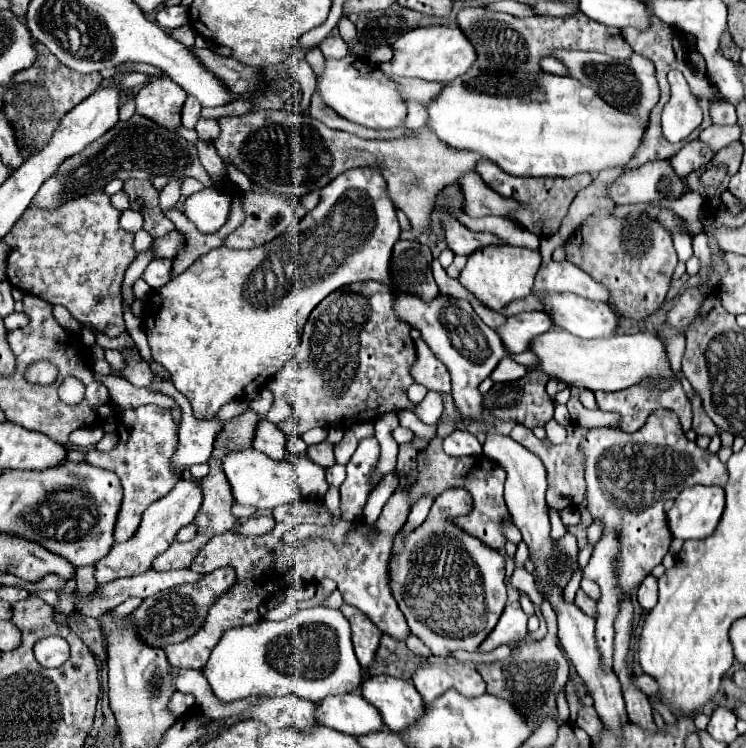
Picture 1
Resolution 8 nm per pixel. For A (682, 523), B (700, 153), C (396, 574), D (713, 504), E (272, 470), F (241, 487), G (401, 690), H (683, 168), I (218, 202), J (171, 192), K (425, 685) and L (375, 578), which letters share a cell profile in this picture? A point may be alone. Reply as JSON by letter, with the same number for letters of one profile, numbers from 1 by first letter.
{"A":1,"B":2,"C":3,"D":1,"E":4,"F":4,"G":5,"H":2,"I":6,"J":7,"K":8,"L":9}

